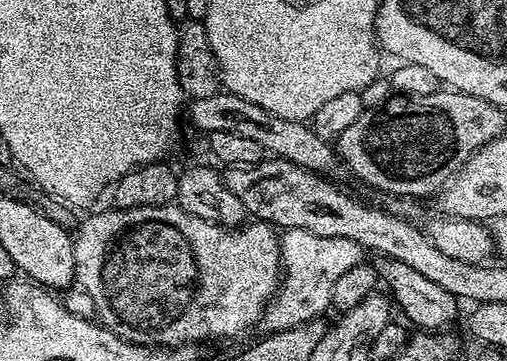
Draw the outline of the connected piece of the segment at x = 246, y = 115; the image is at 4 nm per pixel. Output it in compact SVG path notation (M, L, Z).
M219 93L212 97L193 100L188 107L188 119L198 131L207 136L212 133L240 133L240 137L249 137L262 146L263 152L271 156L286 159L321 177L329 177L334 181L347 178L346 164L338 158L335 148L327 140L316 137L313 126L299 121L293 123L287 119L268 113L268 109L260 109L260 105L252 105L252 101L244 101L244 97L236 97L229 93Z

